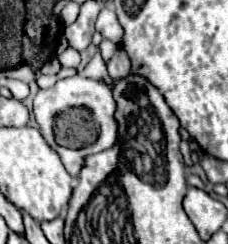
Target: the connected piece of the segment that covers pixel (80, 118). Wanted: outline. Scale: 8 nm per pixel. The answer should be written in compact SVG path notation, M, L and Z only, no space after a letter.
M73 75L57 81L51 89L41 89L33 101L33 115L39 123L39 131L47 145L61 157L65 169L77 177L85 157L111 149L117 143L117 103L113 101L111 89L101 83L81 75Z

